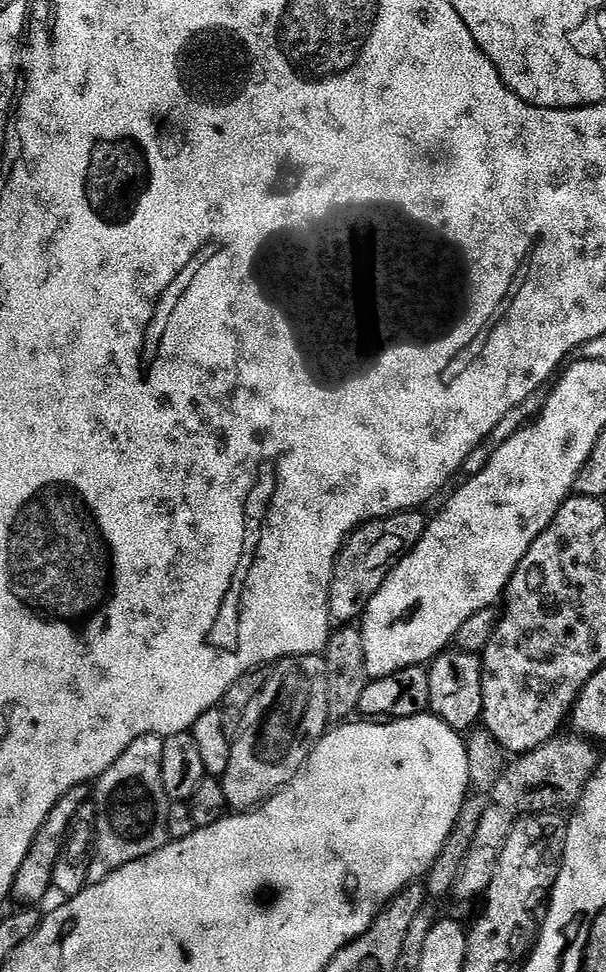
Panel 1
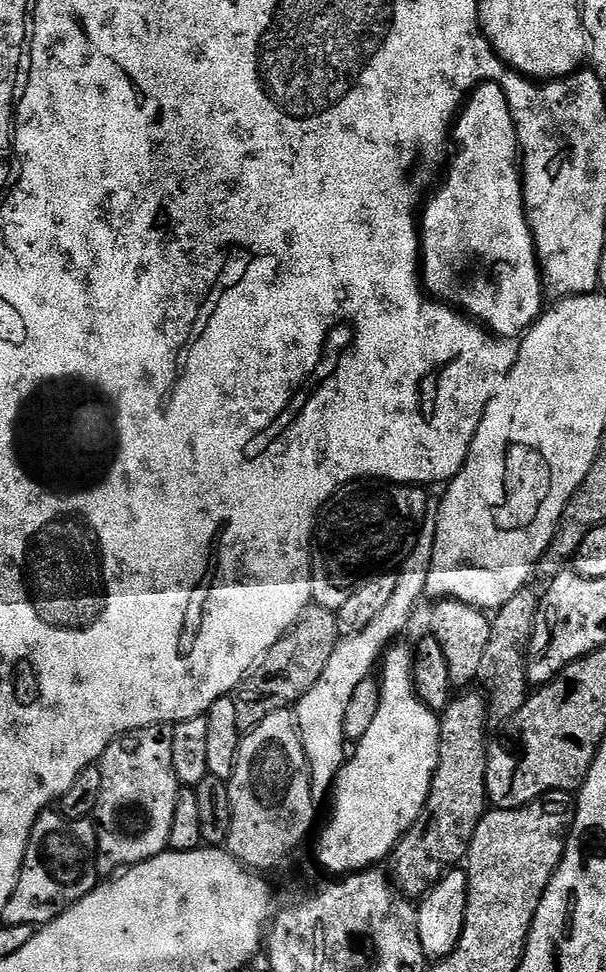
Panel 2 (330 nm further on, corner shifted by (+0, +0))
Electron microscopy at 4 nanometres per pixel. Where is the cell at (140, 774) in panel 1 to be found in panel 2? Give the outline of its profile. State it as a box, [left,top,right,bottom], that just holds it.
[94,727,178,866]

